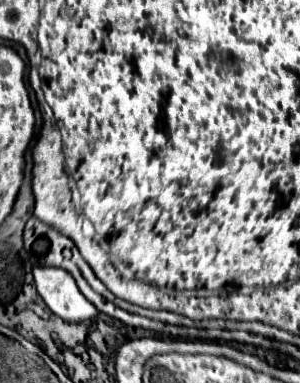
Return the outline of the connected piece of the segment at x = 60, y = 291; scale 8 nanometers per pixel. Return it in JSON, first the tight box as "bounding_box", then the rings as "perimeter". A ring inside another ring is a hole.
{"bounding_box":[33,267,99,323],"perimeter":[[[33,267],[35,287],[47,307],[69,323],[93,321],[99,311],[87,301],[87,297],[75,285],[75,279],[61,269]]]}

